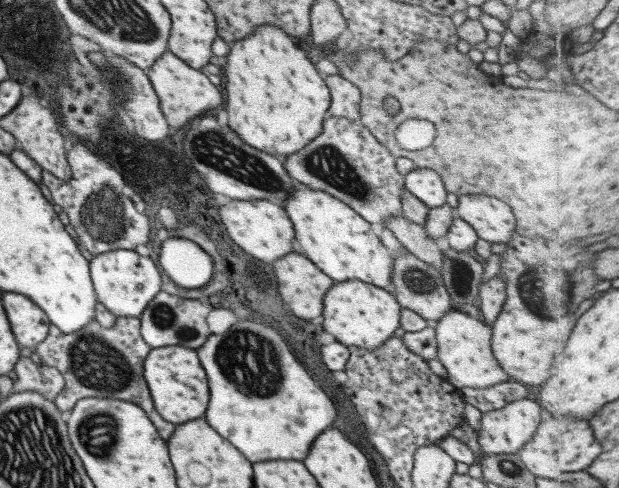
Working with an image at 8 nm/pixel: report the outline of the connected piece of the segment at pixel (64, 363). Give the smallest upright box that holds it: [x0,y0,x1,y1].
[32,317,174,439]

